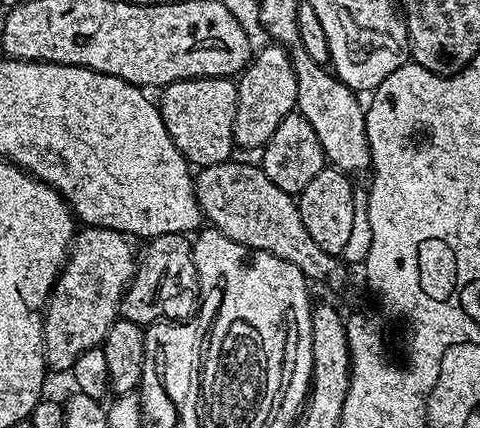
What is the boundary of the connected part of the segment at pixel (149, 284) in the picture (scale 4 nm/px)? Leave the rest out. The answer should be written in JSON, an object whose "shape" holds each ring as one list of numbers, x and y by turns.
{"shape":[[176,232,154,236,140,253,137,273,121,300,120,315,142,326,161,321,184,322,197,315,201,289,193,261,193,246,188,235]]}

